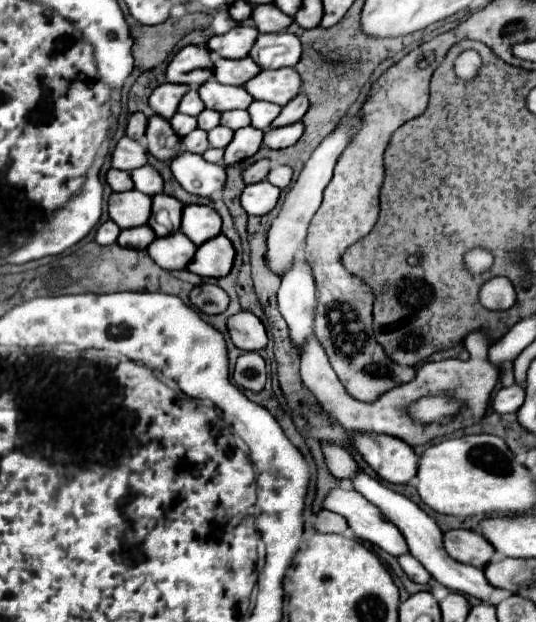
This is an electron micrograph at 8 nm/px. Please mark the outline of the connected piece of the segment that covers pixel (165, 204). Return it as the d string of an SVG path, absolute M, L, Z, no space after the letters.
M155 195L153 197L153 207L156 207L154 219L163 219L173 223L173 231L181 229L181 213L183 213L183 205L169 195Z

